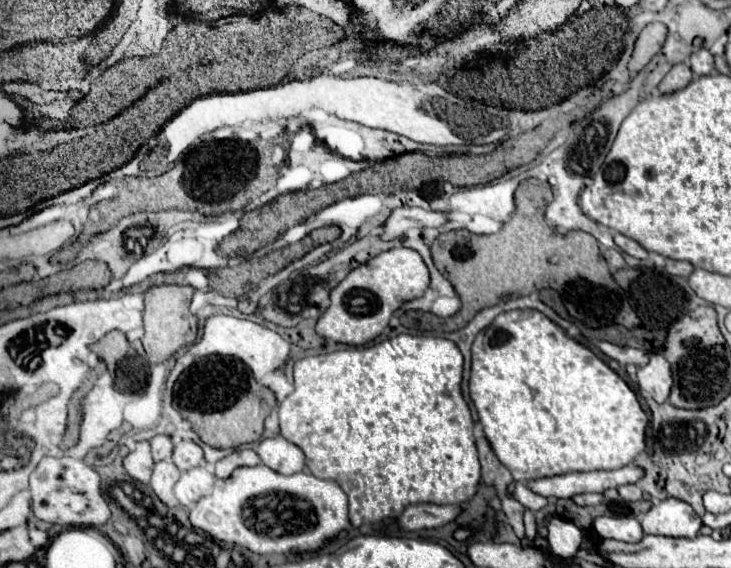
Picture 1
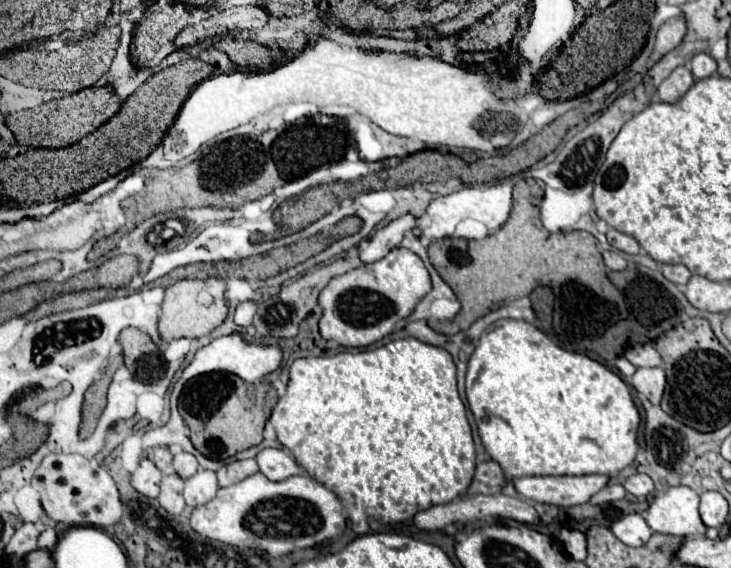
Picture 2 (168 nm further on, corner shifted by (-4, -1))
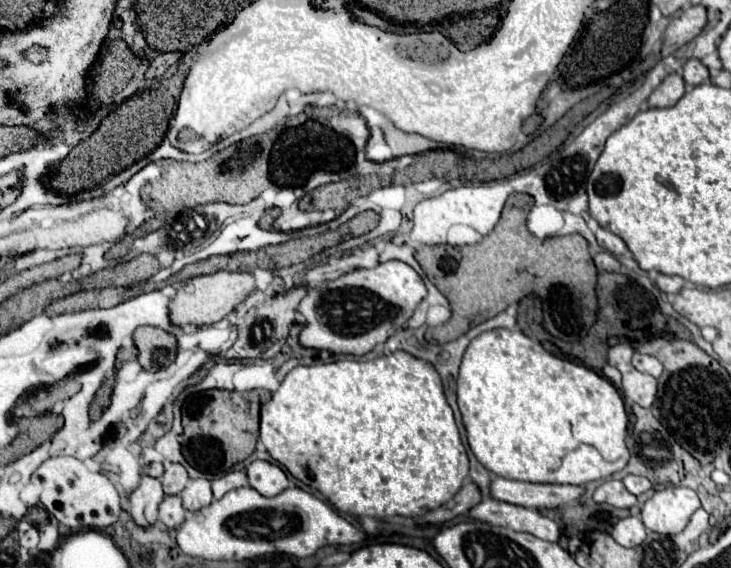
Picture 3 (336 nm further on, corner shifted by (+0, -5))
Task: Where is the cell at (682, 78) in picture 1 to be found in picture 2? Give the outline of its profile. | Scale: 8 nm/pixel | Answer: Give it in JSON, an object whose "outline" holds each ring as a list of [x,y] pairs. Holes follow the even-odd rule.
{"outline":[[[677,67],[661,85],[659,85],[659,99],[665,103],[675,103],[679,101],[689,87],[695,83],[693,73],[687,67]]]}

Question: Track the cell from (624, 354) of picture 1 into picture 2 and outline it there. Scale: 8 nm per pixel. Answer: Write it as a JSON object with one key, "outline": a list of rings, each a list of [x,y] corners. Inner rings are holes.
{"outline":[[[633,345],[633,347],[627,349],[625,357],[635,367],[661,367],[663,365],[659,353],[651,345]]]}

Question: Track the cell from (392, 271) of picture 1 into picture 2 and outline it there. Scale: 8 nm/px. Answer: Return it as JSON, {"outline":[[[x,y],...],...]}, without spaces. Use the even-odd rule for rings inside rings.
{"outline":[[[397,247],[381,261],[361,265],[329,281],[319,295],[319,305],[323,307],[319,331],[323,339],[333,339],[343,347],[367,347],[393,333],[429,291],[431,277],[419,255]]]}

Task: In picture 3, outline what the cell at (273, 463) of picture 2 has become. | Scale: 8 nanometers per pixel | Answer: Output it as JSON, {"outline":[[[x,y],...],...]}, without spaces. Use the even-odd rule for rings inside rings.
{"outline":[[[253,461],[247,467],[247,479],[249,485],[265,497],[275,497],[289,487],[287,475],[277,465],[271,465],[267,461]]]}

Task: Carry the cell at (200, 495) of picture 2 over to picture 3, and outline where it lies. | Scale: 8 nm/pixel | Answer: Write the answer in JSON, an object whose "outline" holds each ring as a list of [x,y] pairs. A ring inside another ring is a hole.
{"outline":[[[191,479],[189,485],[181,493],[181,499],[183,499],[183,507],[187,511],[197,511],[197,509],[209,505],[213,499],[211,483],[207,479]]]}

